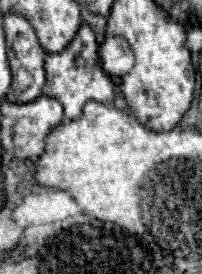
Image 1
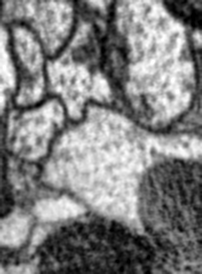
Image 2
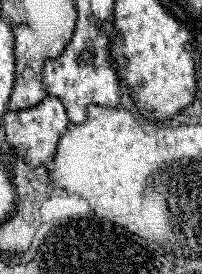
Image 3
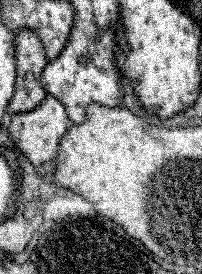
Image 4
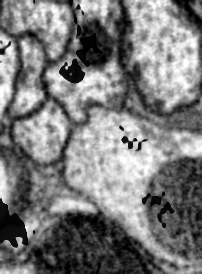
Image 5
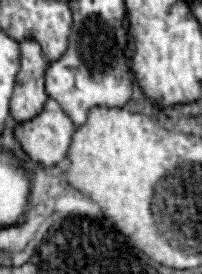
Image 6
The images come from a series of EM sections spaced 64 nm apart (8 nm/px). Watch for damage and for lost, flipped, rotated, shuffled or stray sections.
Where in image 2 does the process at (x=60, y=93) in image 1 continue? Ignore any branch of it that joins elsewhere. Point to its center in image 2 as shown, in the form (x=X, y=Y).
(x=76, y=75)

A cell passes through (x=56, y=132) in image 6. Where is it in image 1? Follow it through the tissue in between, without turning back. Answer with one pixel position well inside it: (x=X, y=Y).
(x=25, y=128)

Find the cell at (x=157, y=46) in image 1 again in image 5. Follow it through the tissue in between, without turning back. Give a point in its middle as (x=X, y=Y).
(x=162, y=47)

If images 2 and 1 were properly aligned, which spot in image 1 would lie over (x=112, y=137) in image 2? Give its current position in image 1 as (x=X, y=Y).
(x=112, y=138)

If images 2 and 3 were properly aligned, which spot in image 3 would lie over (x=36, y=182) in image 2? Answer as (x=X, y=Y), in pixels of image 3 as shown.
(x=39, y=182)

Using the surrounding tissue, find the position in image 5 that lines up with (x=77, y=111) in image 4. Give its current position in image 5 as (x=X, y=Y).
(x=77, y=111)

